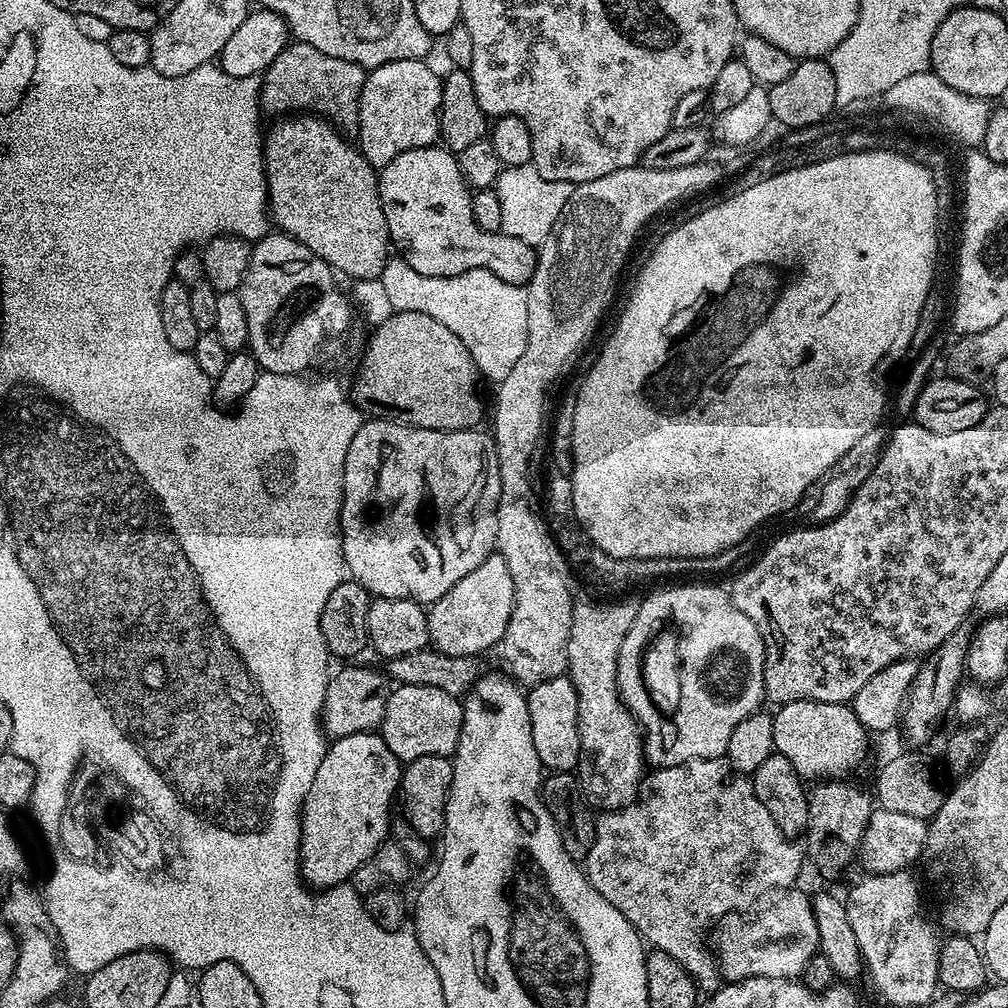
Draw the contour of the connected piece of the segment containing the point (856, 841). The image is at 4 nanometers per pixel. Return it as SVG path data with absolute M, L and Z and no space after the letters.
M832 778L817 783L809 793L807 826L804 831L804 846L813 862L824 870L838 870L844 867L859 851L861 836L874 810L871 795L860 788Z

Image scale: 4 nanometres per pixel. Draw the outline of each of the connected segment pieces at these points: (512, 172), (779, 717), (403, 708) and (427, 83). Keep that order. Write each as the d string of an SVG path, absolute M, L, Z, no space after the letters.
M533 163L501 169L494 185L501 203L501 231L510 237L522 238L529 247L540 247L549 236L574 188L575 185L568 182L554 182L544 178Z
M795 700L779 705L772 721L775 755L790 758L794 770L805 781L840 774L843 768L858 763L868 748L870 732L848 704Z
M401 684L388 693L386 714L379 726L380 737L402 762L427 756L451 757L462 734L464 706L459 696L446 694L446 690L434 690L434 686L410 686Z
M424 60L386 62L365 75L360 95L358 147L370 166L382 170L406 150L433 147L440 140L442 80Z

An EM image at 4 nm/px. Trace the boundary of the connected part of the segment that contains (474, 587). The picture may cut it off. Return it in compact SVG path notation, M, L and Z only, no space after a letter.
M498 554L490 555L478 570L470 570L466 578L454 582L450 590L441 600L435 600L427 609L428 614L428 638L431 647L442 654L451 656L474 656L479 657L480 652L487 648L494 649L501 643L506 634L507 623L510 622L511 610L514 606L514 580L510 578L510 568Z

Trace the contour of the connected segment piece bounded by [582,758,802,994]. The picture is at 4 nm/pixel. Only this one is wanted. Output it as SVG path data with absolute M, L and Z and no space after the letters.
M727 759L719 760L692 760L682 762L680 765L670 765L668 767L657 767L657 772L649 771L640 782L640 795L632 803L627 804L625 808L613 808L604 810L596 816L596 833L594 842L588 851L588 857L582 861L582 867L588 874L588 881L614 906L614 910L622 910L622 914L636 927L637 932L655 951L670 954L670 958L676 961L692 975L696 981L699 991L704 994L711 994L721 987L722 977L720 966L714 955L713 949L704 945L704 935L708 932L708 927L712 923L723 921L729 914L736 914L741 911L747 900L756 900L759 896L764 896L767 892L772 892L775 888L779 890L788 890L793 887L792 884L800 876L800 852L802 856L801 845L793 842L789 837L778 830L778 822L770 818L770 810L758 802L758 794L754 794L752 781L745 773L736 771Z

